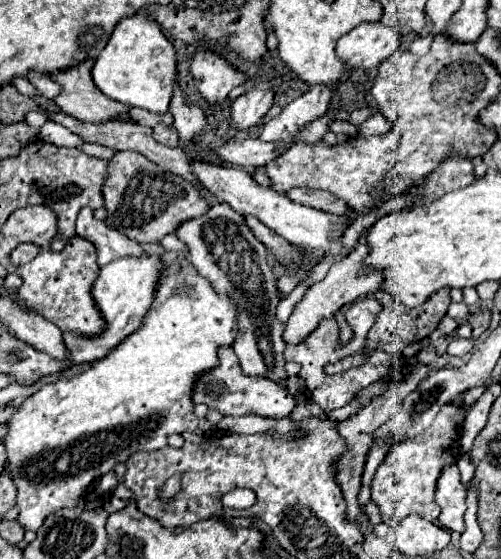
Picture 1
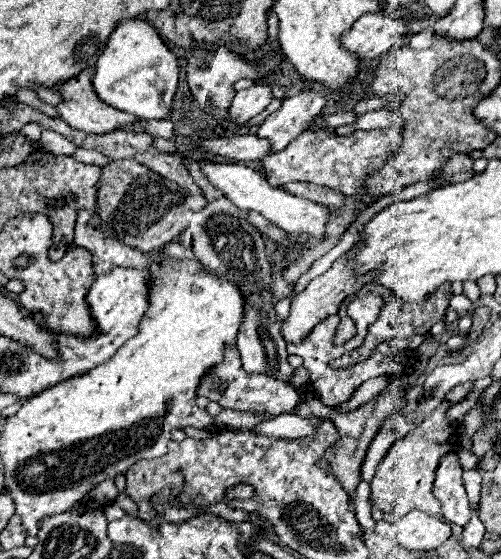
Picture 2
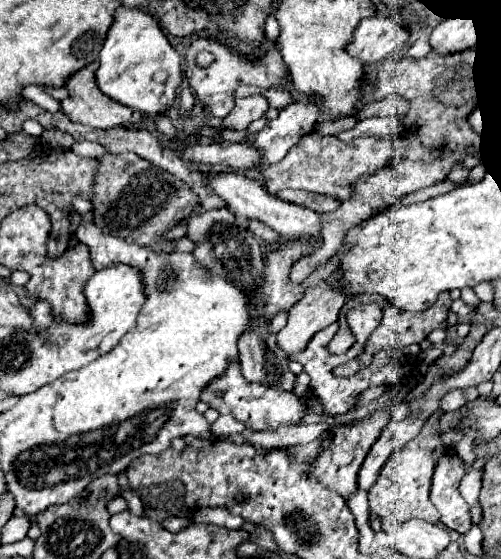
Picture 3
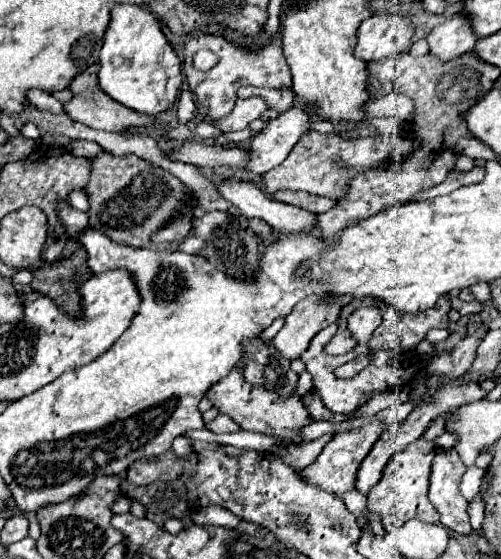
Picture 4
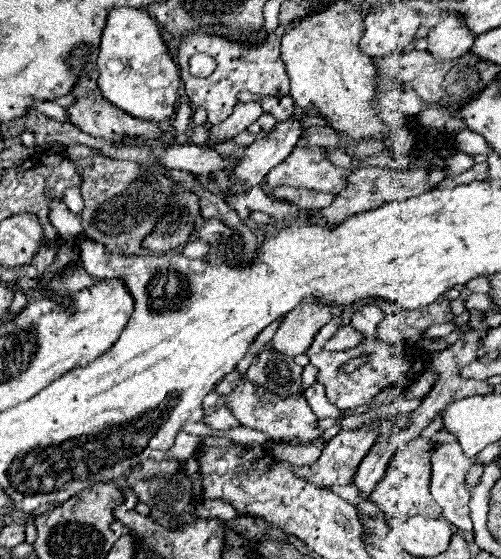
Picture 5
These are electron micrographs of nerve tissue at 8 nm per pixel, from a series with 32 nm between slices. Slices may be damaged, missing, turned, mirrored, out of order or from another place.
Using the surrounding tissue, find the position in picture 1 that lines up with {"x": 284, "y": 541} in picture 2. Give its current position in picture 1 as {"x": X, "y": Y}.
{"x": 283, "y": 548}

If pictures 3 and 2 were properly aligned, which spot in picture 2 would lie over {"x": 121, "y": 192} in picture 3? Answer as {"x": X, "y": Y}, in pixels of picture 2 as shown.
{"x": 120, "y": 199}

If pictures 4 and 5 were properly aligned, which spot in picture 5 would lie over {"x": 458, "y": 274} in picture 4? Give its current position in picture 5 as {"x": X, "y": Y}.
{"x": 461, "y": 269}

